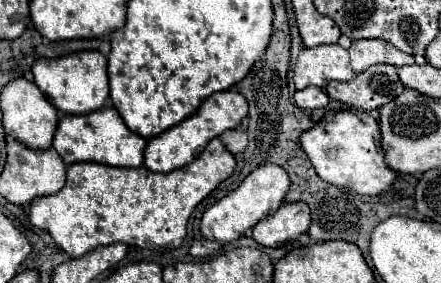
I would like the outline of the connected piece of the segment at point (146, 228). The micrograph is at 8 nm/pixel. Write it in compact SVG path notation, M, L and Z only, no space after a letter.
M211 139L209 147L193 163L189 163L189 167L171 173L153 173L145 167L115 169L99 163L77 163L67 167L67 183L59 193L41 197L31 203L29 221L35 227L47 231L53 237L53 241L71 257L81 257L87 251L109 243L125 243L143 249L178 248L187 235L187 221L193 209L233 171L235 157L225 149L221 139Z

